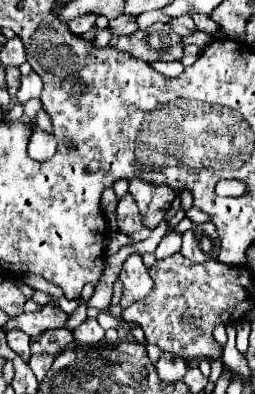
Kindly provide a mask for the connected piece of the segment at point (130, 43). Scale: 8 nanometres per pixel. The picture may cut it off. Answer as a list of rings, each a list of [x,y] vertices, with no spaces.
[[[153,23],[151,27],[123,35],[117,41],[117,49],[127,51],[147,63],[181,61],[183,47],[183,37],[175,33],[169,23]]]

